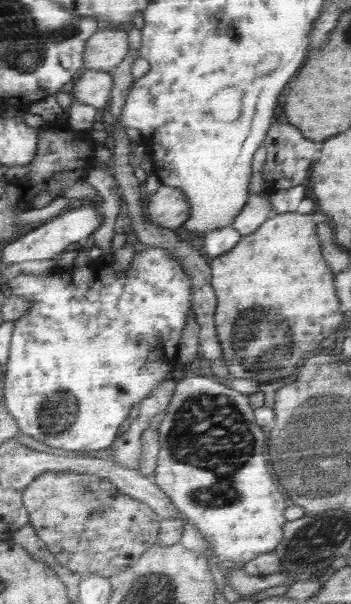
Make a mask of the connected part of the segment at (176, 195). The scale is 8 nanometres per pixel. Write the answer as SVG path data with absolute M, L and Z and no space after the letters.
M161 185L153 196L145 201L146 219L157 226L169 228L174 231L179 231L182 224L190 218L191 207L187 195L183 188L175 188L174 186Z

